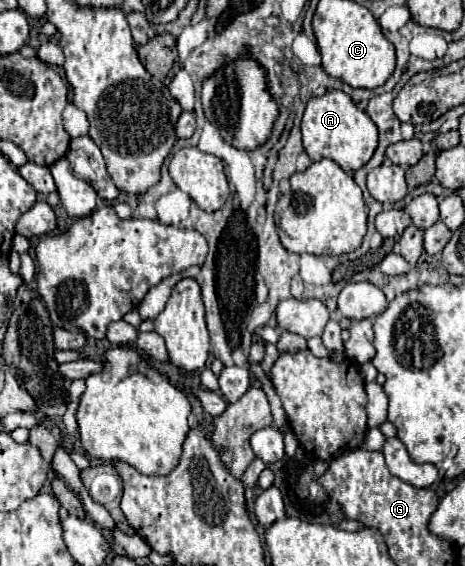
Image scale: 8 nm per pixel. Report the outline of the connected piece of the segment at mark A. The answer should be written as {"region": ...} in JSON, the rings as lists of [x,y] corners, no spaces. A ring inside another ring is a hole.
{"region":[[[328,91],[322,97],[312,97],[302,117],[304,151],[312,161],[322,157],[334,159],[342,169],[356,171],[372,157],[378,145],[378,127],[374,121],[356,107],[356,103],[344,91]]]}

